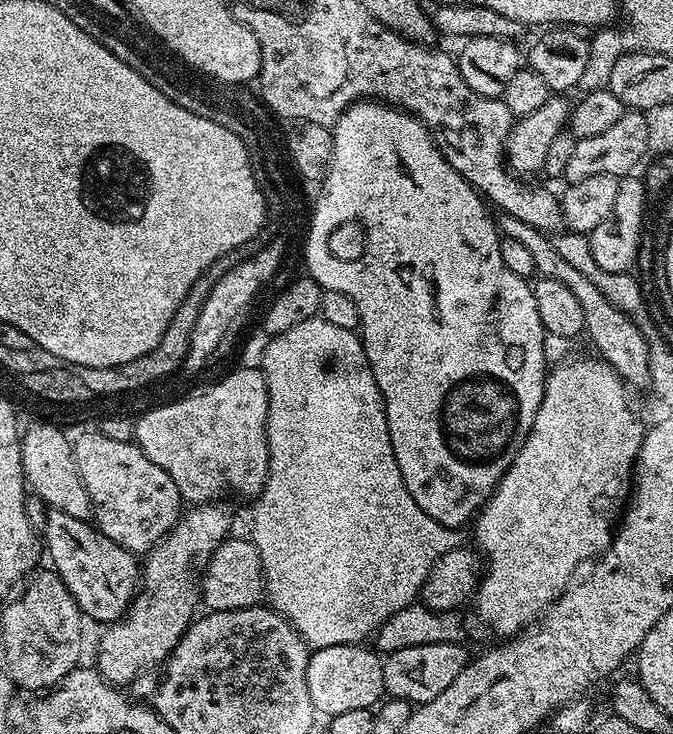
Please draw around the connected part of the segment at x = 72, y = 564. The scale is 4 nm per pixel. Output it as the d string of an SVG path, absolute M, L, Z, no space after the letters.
M57 508L48 509L42 544L46 549L47 559L48 556L52 559L51 567L56 575L62 578L62 582L70 590L74 602L87 619L88 616L92 620L104 620L103 622L115 622L122 619L142 584L142 568L133 553L110 542L110 538L106 538L106 534L102 534L99 528L93 526L88 520L70 518L70 514L62 514L62 510Z

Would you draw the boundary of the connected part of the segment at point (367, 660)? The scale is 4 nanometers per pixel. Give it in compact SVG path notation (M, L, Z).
M343 644L342 646L317 648L308 657L306 686L310 690L310 702L314 702L317 713L324 718L347 714L349 710L375 709L385 695L384 661L371 647L364 644Z

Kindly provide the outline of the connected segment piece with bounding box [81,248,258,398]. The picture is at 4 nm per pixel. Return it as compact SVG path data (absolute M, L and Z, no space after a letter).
M235 248L222 254L222 258L210 262L210 266L198 277L194 286L190 286L186 298L182 298L182 306L178 306L178 310L174 310L174 318L170 318L170 326L166 326L166 334L162 334L162 342L158 342L158 346L154 346L154 350L150 350L150 354L142 354L142 358L134 358L134 362L126 362L122 366L110 366L109 368L82 366L81 376L87 381L88 387L97 390L98 398L106 398L106 396L116 396L119 392L136 392L139 388L154 383L155 380L166 379L171 372L179 373L186 354L190 350L190 338L194 334L198 314L202 314L202 306L206 302L210 290L214 290L218 281L230 270L234 270L234 266L246 262L246 258L250 258L254 254L258 254L256 248Z

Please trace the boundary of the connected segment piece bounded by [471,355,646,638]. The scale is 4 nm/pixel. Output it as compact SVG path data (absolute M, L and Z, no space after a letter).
M595 355L592 356L580 356L577 360L574 360L575 358L567 358L556 364L545 375L544 397L538 406L538 414L534 418L534 426L530 430L528 437L524 439L524 445L517 450L516 456L512 460L512 465L508 468L508 473L496 483L495 492L484 504L484 507L476 513L474 523L471 525L471 528L473 527L472 532L476 535L477 545L475 544L475 547L478 549L479 555L486 561L482 568L480 583L477 584L474 593L476 616L482 623L492 624L493 630L500 635L500 638L511 638L517 635L525 626L533 623L573 583L574 577L572 575L575 574L576 567L579 564L586 563L585 565L587 565L589 562L595 561L603 553L604 549L611 544L618 514L625 511L630 499L630 493L634 487L636 457L640 455L640 444L644 440L646 428L645 425L640 425L640 420L636 417L635 410L628 405L629 389L618 373L605 360L599 359Z

